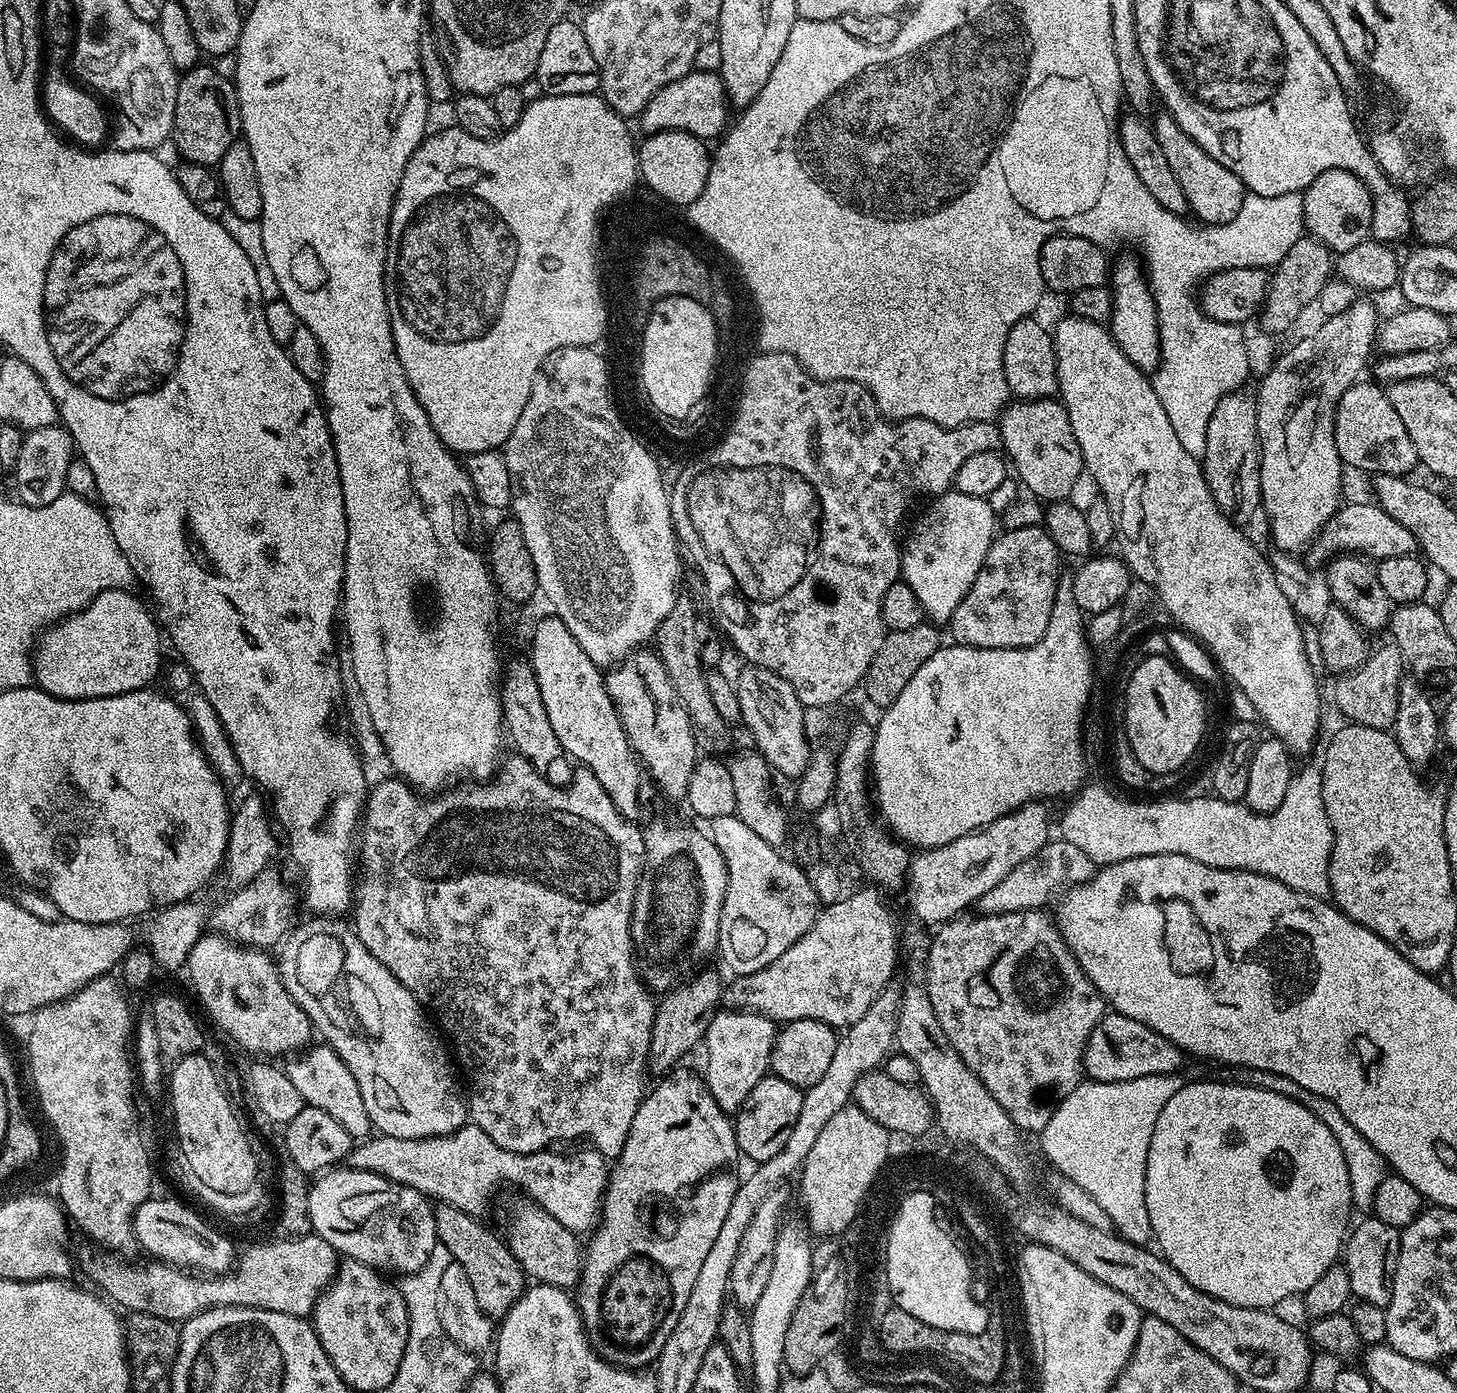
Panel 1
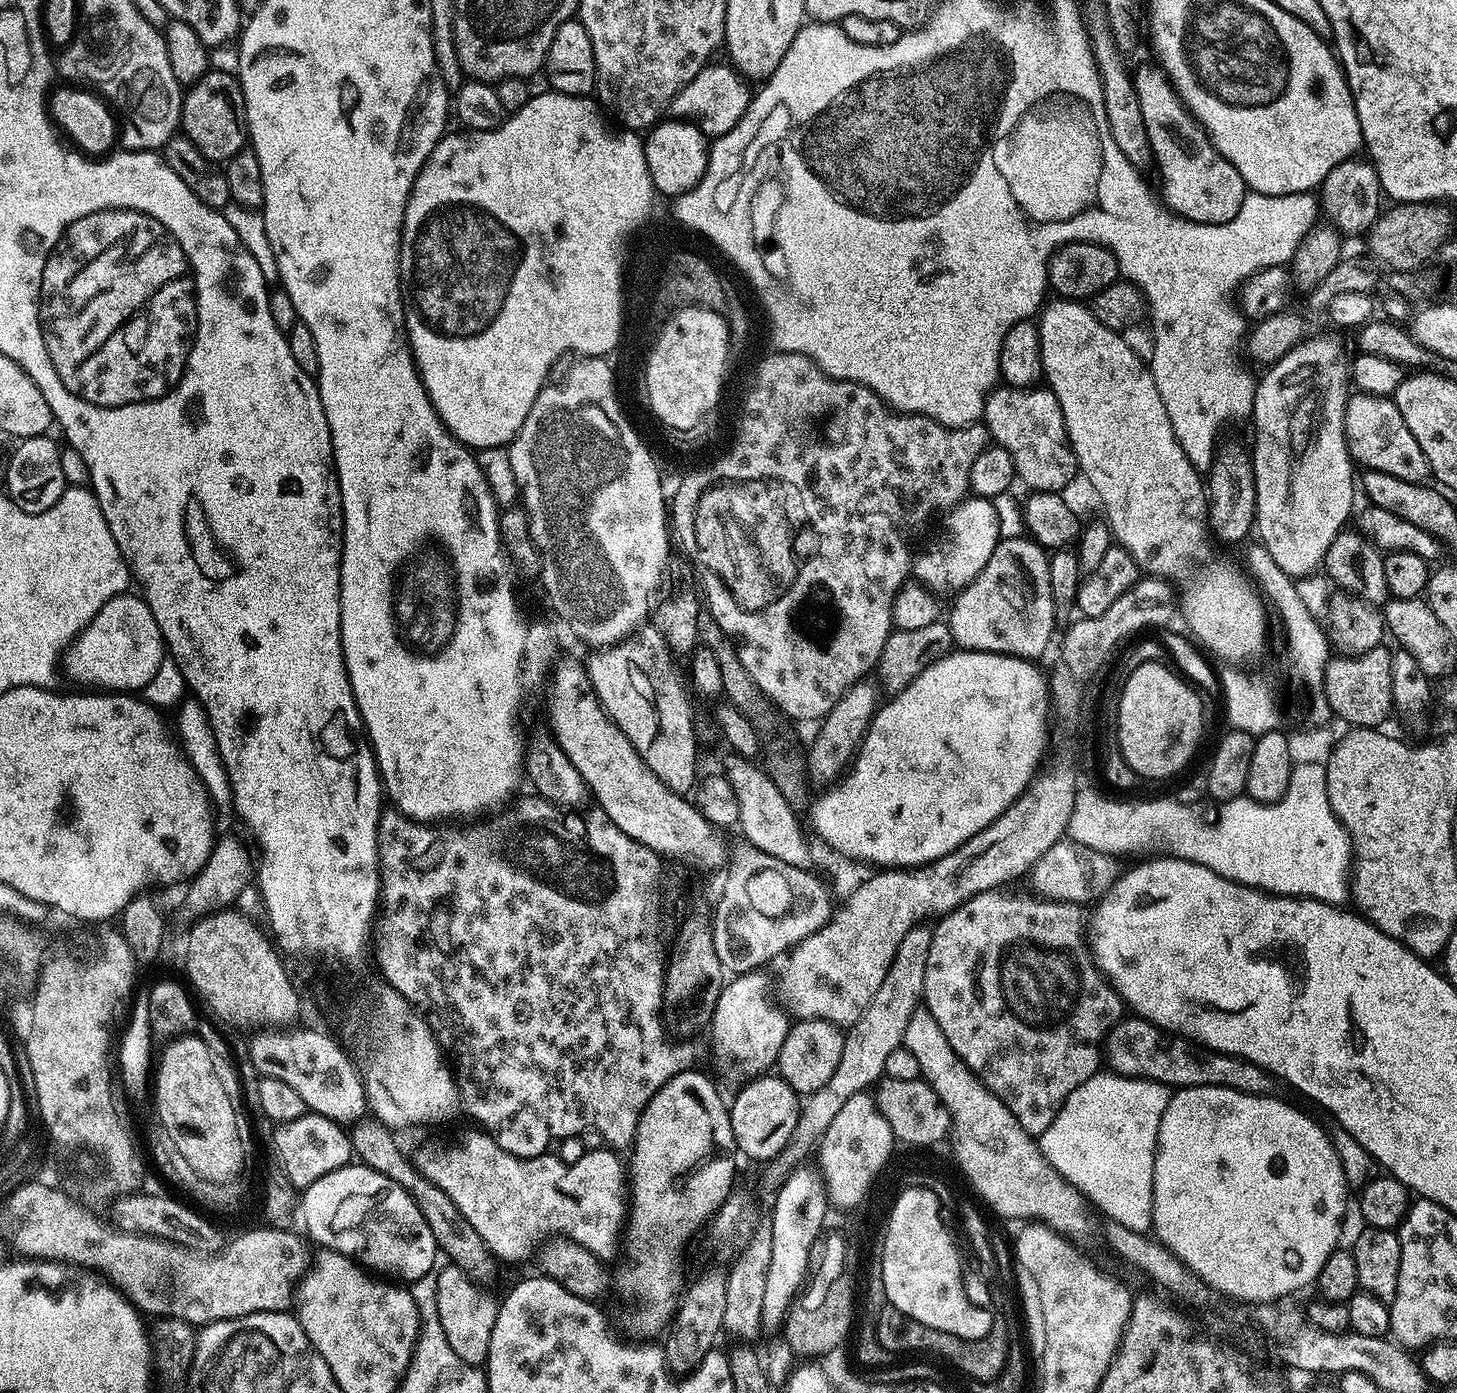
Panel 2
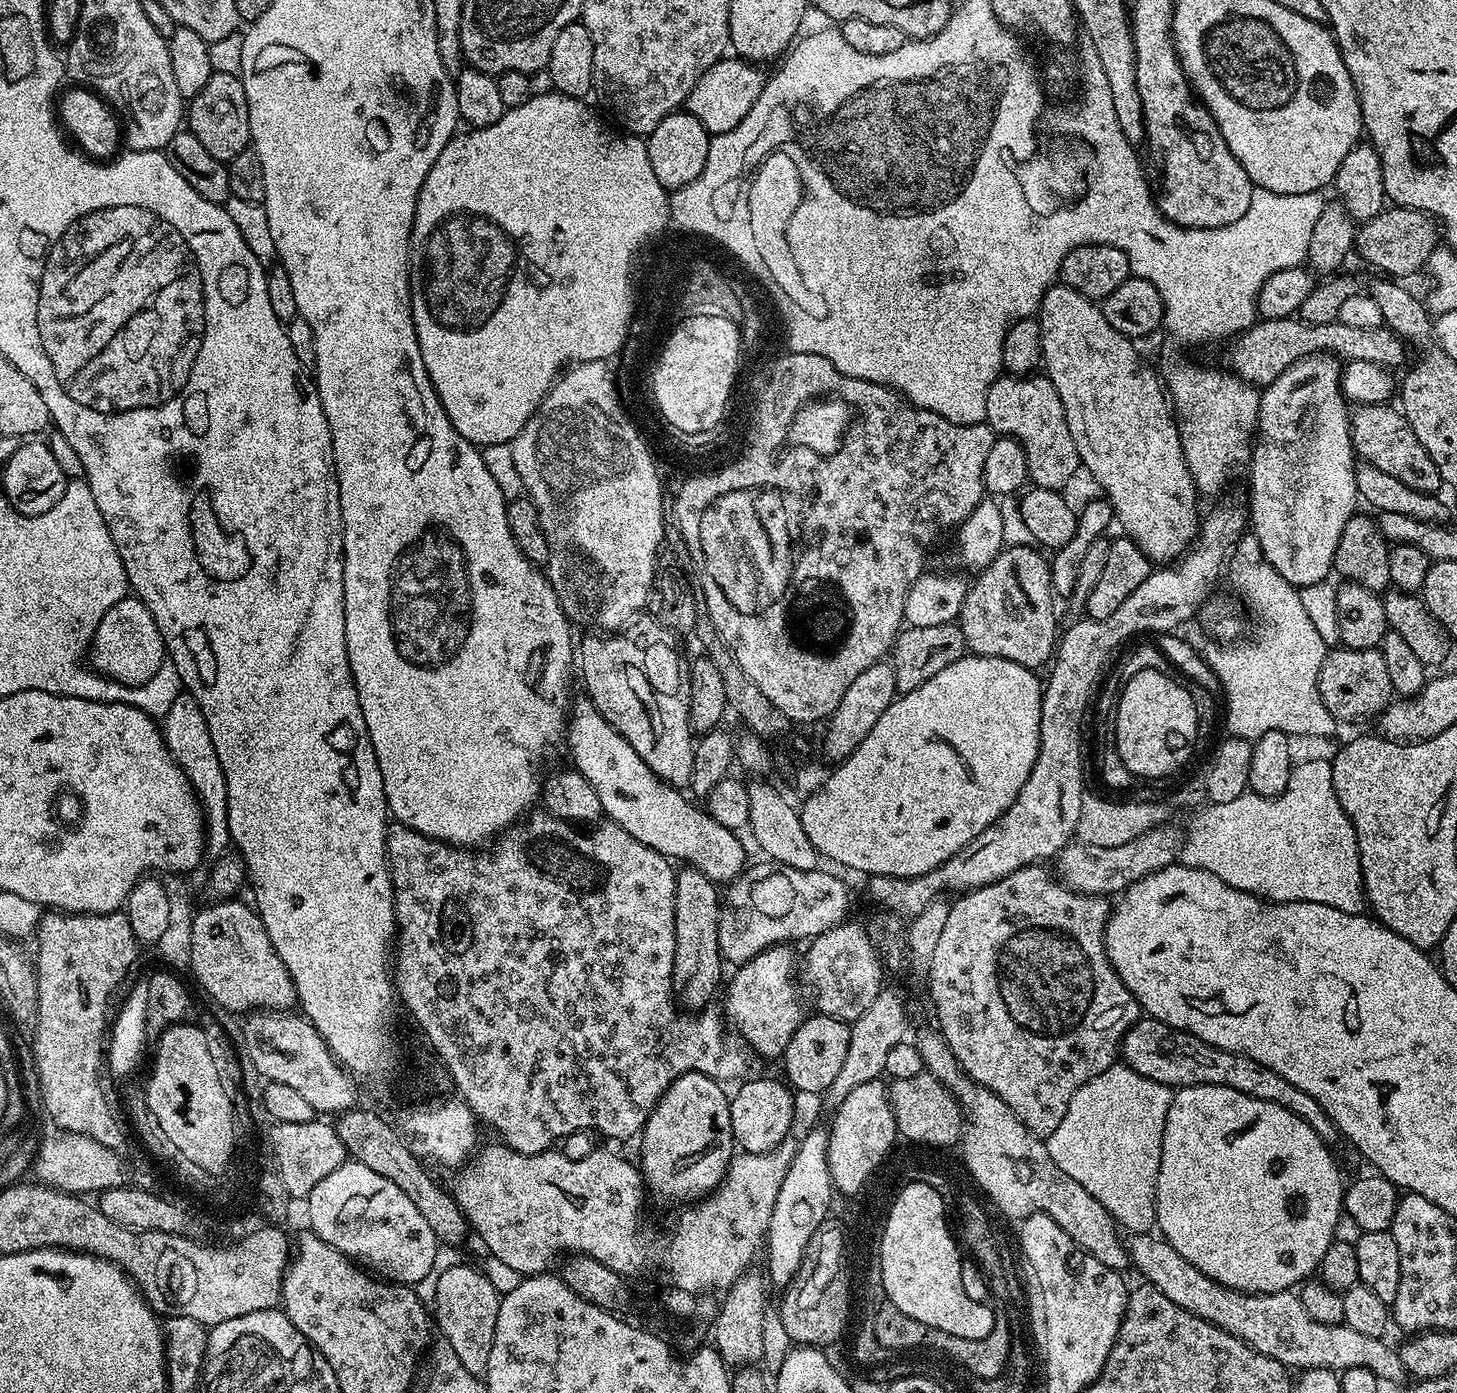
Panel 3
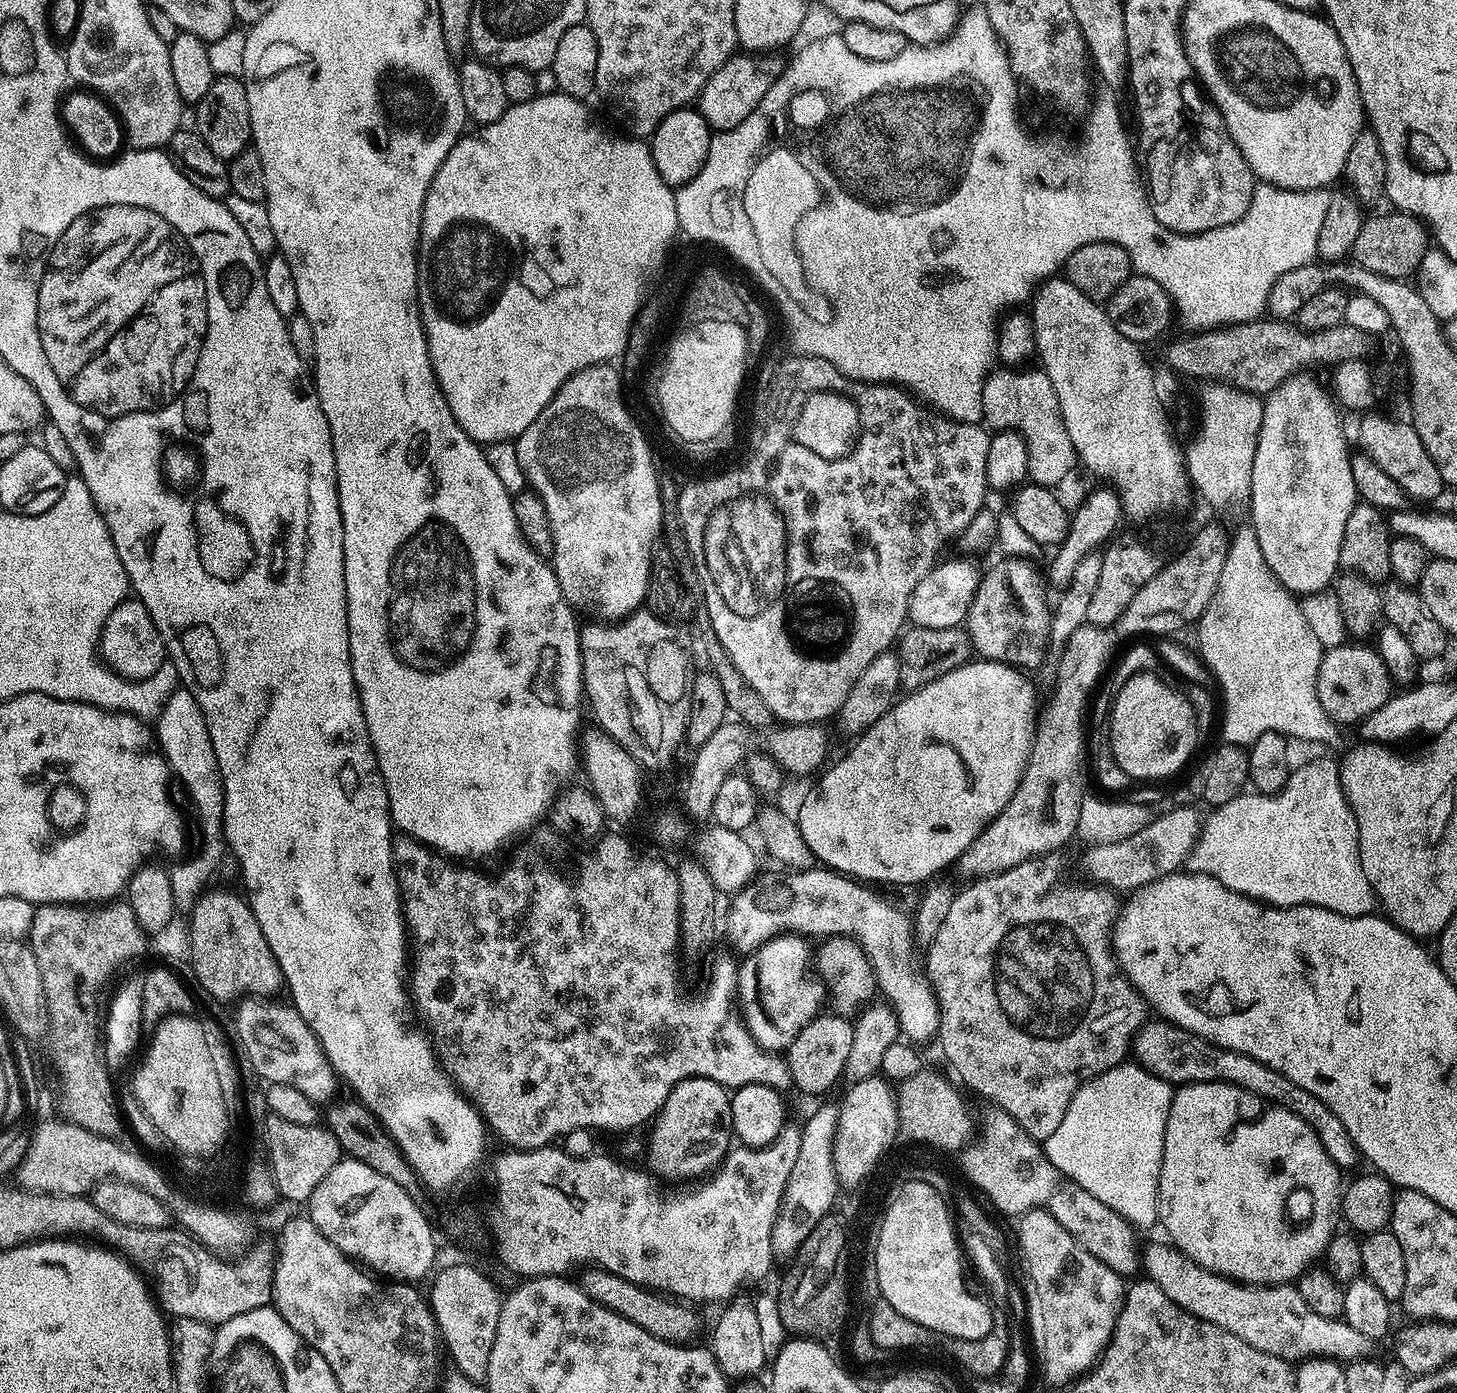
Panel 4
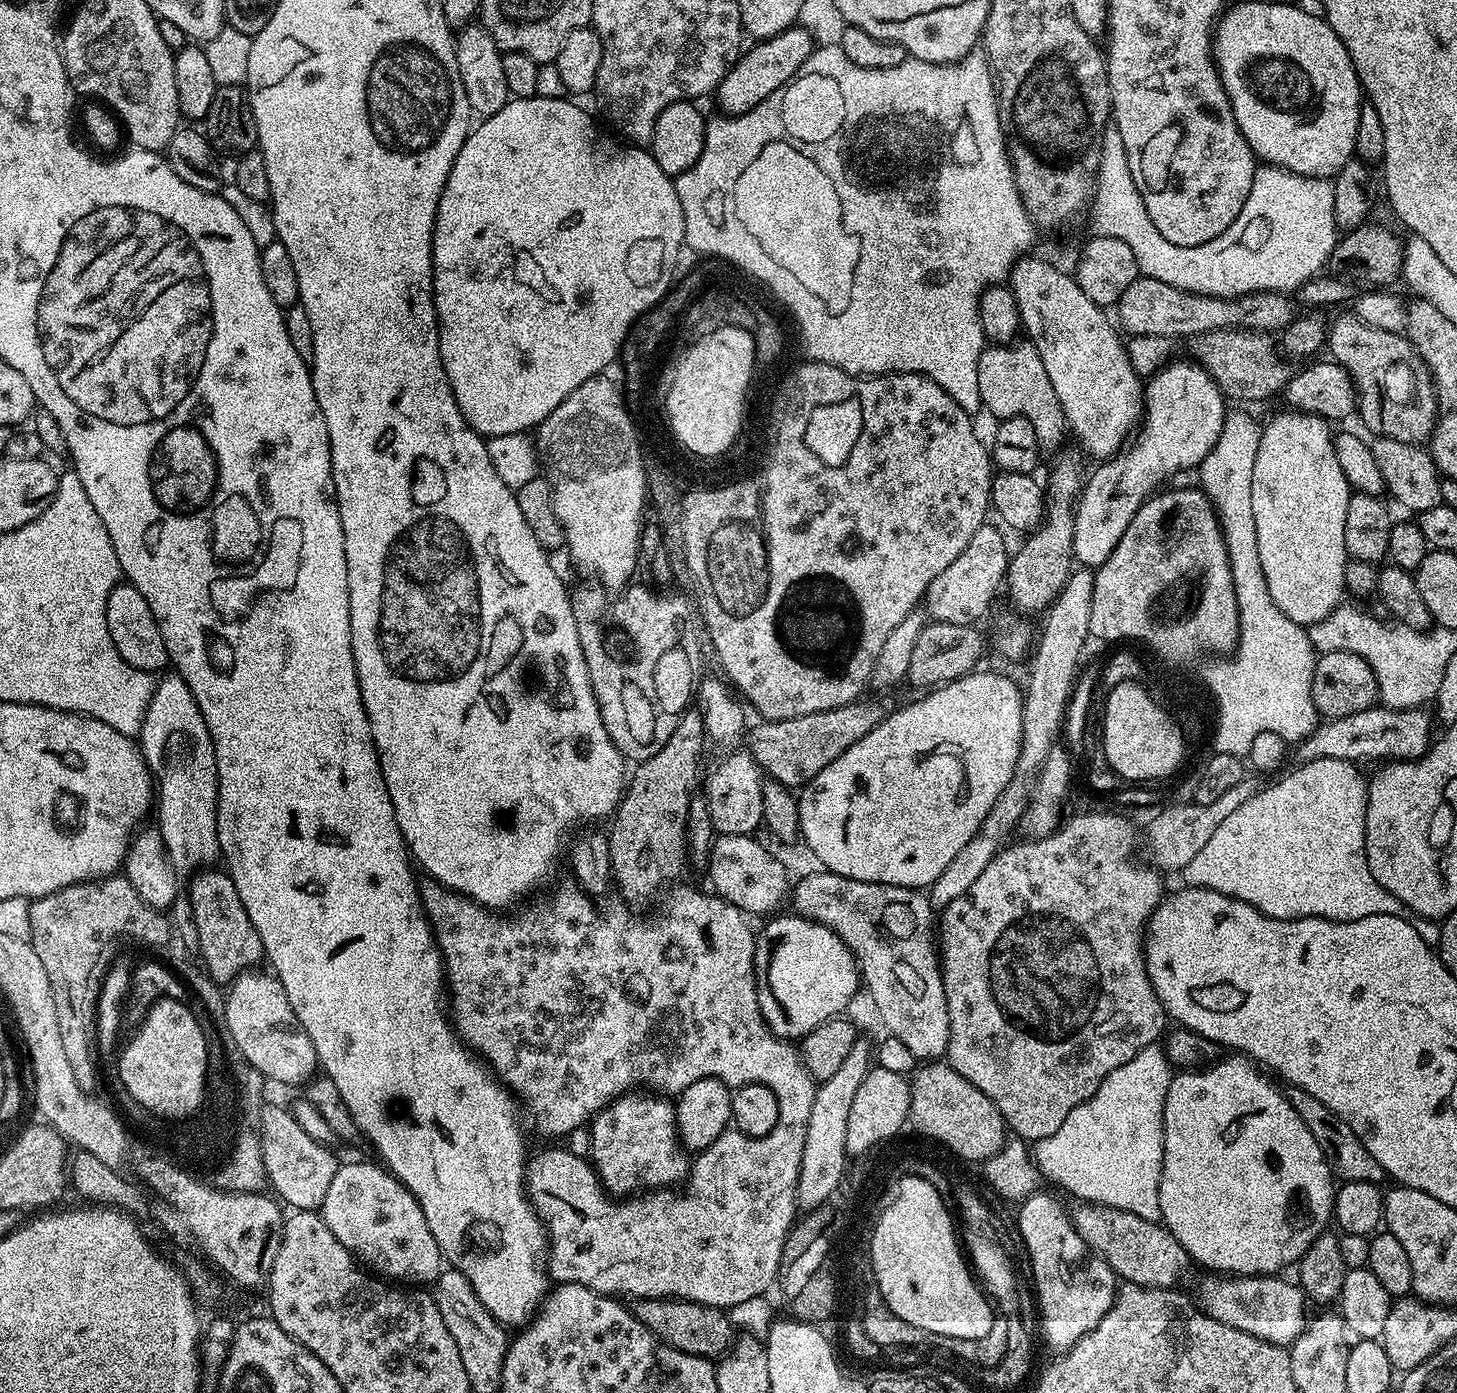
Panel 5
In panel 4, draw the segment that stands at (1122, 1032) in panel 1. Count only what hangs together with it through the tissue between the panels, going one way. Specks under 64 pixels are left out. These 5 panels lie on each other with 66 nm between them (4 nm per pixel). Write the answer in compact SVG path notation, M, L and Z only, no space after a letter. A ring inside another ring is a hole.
M1152 1018L1136 1033L1134 1056L1148 1071L1162 1078L1167 1084L1183 1086L1223 1080L1225 1084L1237 1084L1264 1100L1271 1100L1273 1104L1288 1108L1295 1116L1302 1118L1302 1122L1306 1122L1310 1130L1314 1130L1314 1134L1318 1134L1318 1142L1322 1142L1326 1154L1330 1154L1337 1168L1347 1170L1356 1163L1361 1163L1361 1154L1356 1143L1350 1138L1346 1126L1342 1126L1342 1118L1335 1116L1330 1106L1322 1102L1322 1098L1314 1098L1310 1090L1298 1086L1298 1082L1290 1082L1286 1074L1278 1074L1278 1070L1270 1070L1270 1066L1246 1054L1220 1048L1190 1030L1182 1030L1167 1020Z

